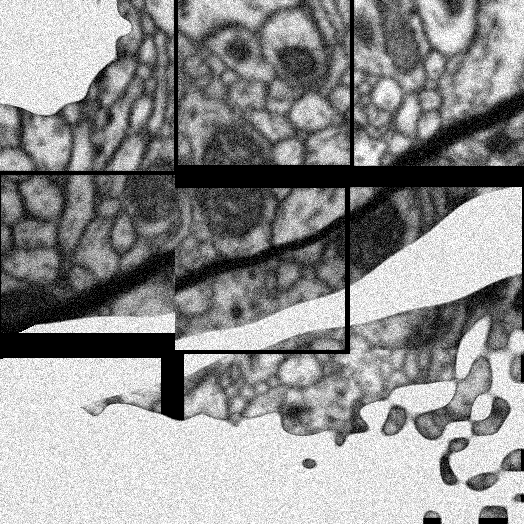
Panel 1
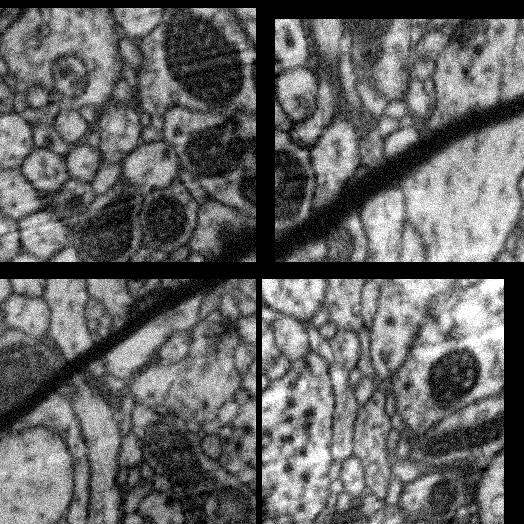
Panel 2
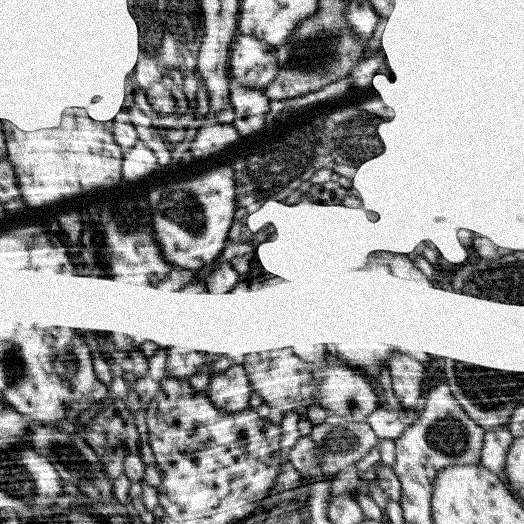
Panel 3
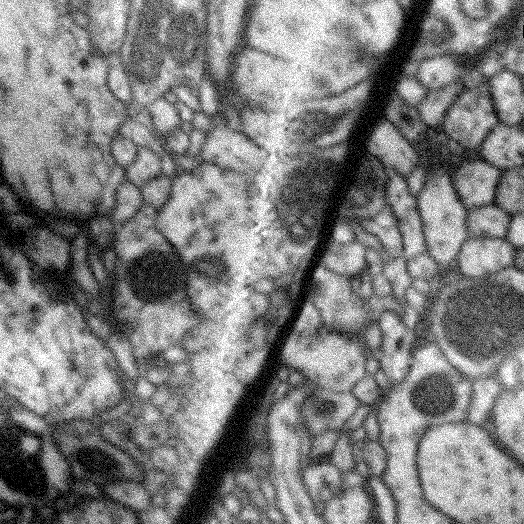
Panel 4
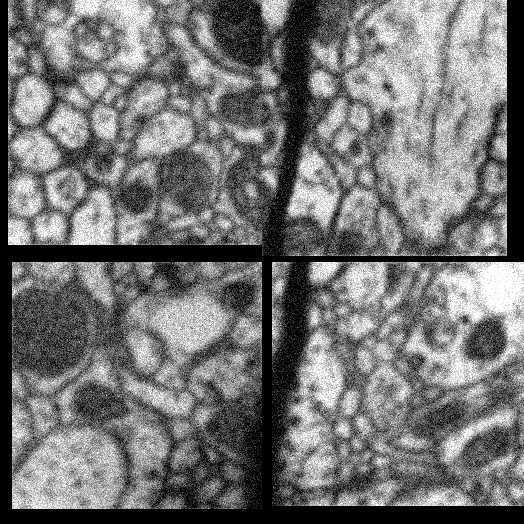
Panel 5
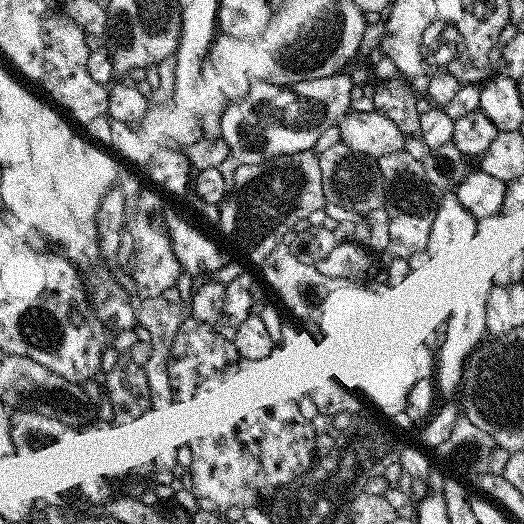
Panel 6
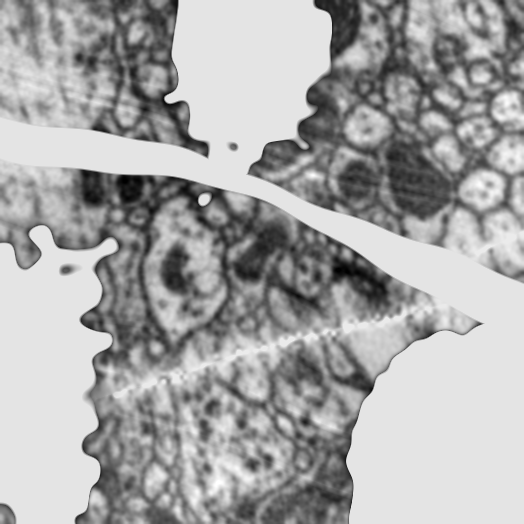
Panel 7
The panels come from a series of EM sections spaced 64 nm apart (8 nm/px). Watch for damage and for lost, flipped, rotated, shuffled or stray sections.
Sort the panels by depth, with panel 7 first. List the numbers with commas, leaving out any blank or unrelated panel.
7, 2, 6, 5, 3, 4, 1

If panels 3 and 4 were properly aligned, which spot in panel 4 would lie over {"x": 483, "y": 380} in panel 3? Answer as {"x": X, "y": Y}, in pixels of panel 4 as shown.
{"x": 471, "y": 336}

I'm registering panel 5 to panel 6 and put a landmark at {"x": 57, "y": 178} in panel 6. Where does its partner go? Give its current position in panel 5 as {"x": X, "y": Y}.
{"x": 425, "y": 182}

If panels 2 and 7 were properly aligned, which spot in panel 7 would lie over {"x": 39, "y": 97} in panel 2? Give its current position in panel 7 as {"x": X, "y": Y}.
{"x": 477, "y": 72}

